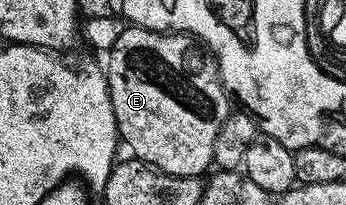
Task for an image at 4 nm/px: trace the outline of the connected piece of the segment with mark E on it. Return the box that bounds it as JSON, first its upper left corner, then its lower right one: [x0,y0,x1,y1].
[106,26,230,177]

